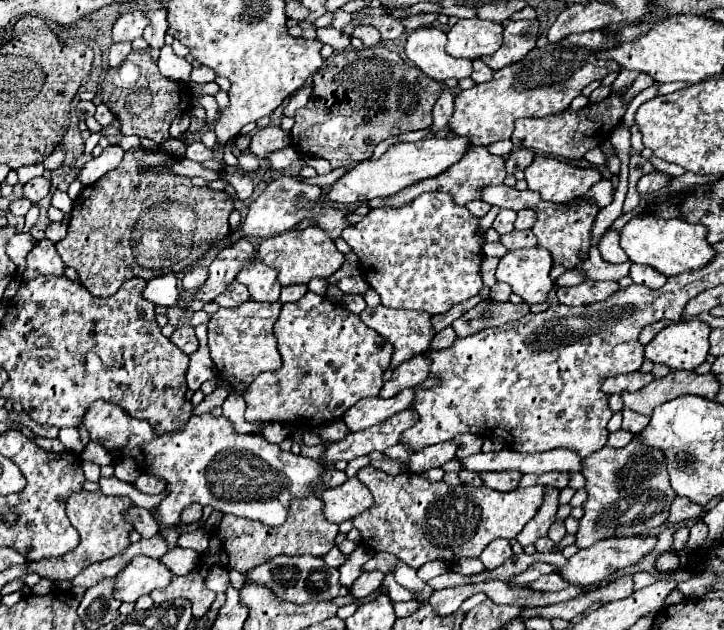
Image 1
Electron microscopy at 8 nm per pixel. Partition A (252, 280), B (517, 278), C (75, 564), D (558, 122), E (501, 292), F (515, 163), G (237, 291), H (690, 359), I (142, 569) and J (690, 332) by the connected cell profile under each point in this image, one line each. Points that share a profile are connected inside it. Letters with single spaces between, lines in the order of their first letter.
A
B
C
D
E
F
G
H J
I

